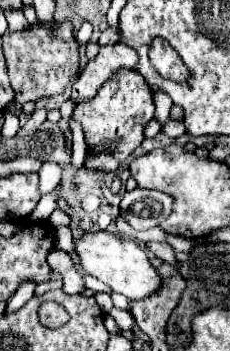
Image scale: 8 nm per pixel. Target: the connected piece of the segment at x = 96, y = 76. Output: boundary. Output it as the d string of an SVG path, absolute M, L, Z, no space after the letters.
M126 43L118 45L104 45L100 47L100 53L96 59L88 61L84 71L78 75L78 79L72 85L72 101L82 103L90 101L94 93L100 89L100 85L118 69L138 69L138 53L136 49L128 47Z

